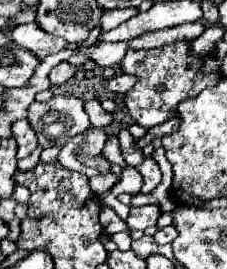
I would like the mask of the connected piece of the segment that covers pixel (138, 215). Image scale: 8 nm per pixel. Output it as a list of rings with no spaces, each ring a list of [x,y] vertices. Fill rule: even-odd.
[[[141,206],[131,210],[127,218],[127,226],[129,230],[145,230],[149,226],[155,226],[159,216],[161,216],[161,210],[157,206]]]

